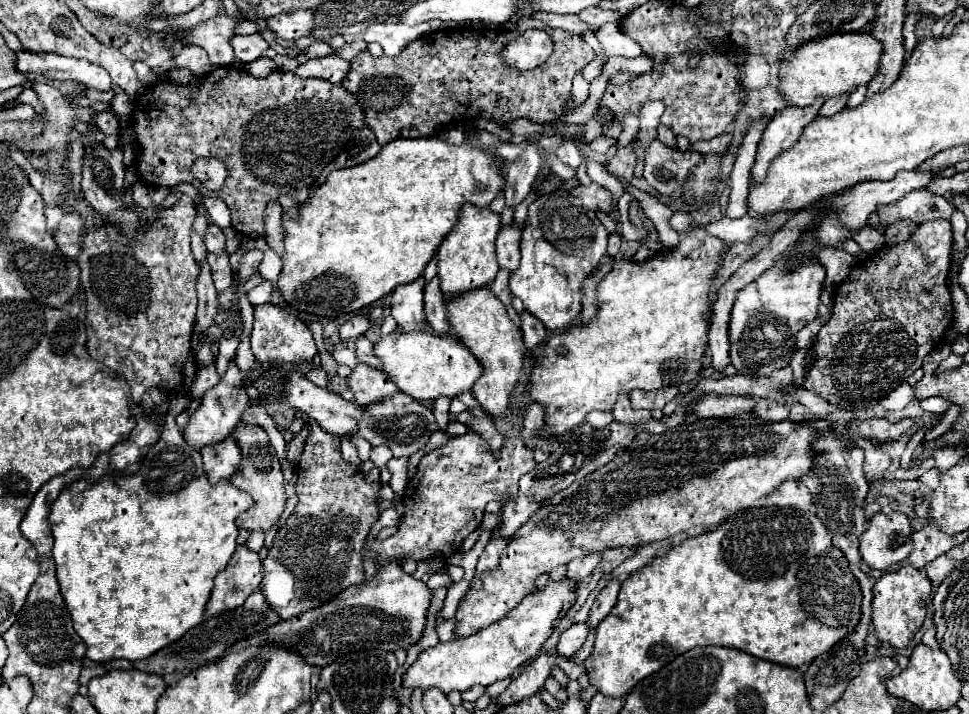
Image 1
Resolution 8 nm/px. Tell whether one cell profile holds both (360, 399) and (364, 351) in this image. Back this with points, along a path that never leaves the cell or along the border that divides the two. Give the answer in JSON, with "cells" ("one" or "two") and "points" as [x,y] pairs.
{"cells":"two","points":[[360,362],[364,363],[365,365],[370,365],[375,369],[382,370]]}

